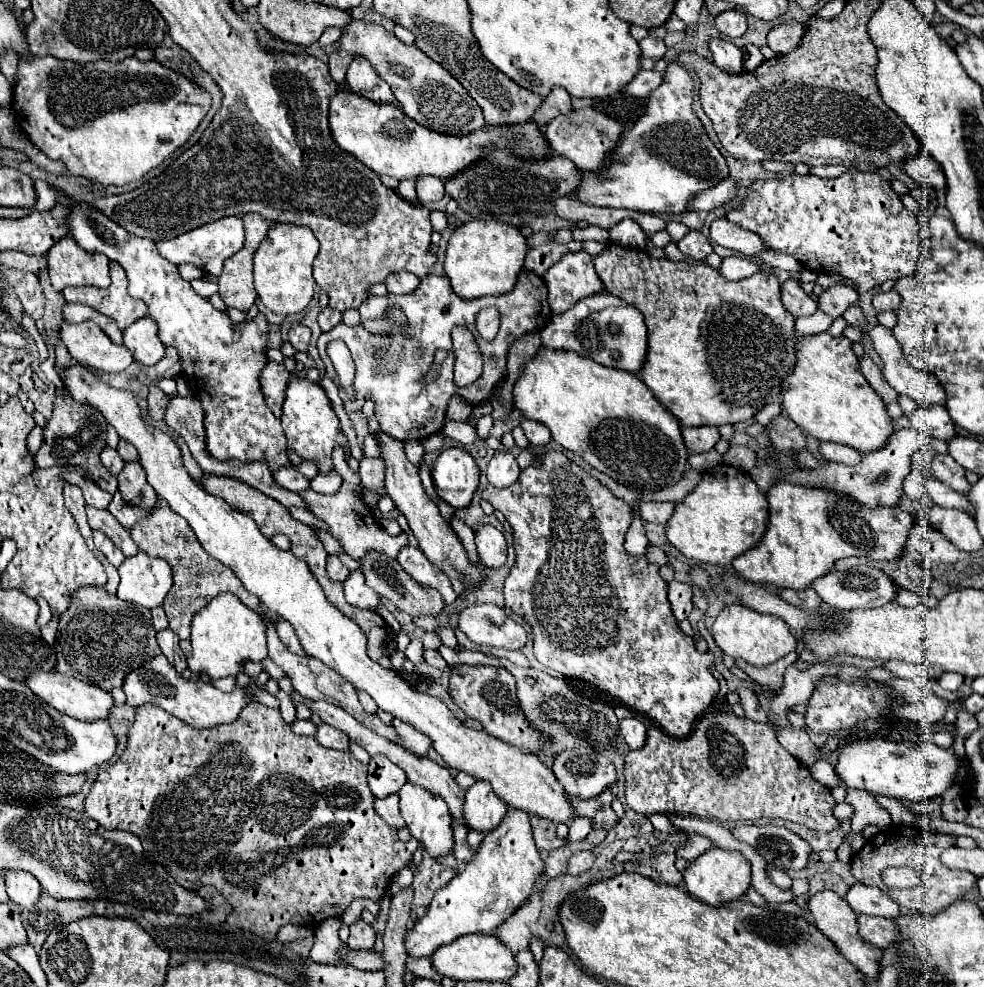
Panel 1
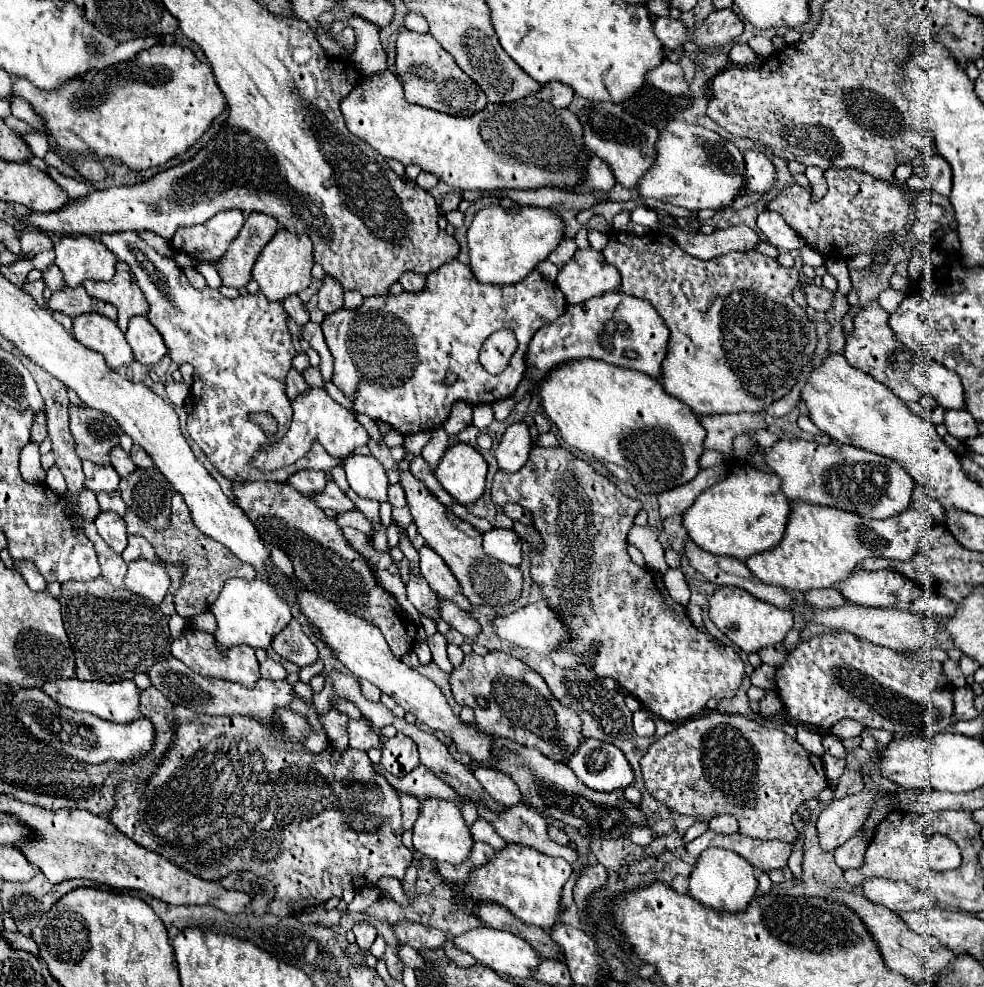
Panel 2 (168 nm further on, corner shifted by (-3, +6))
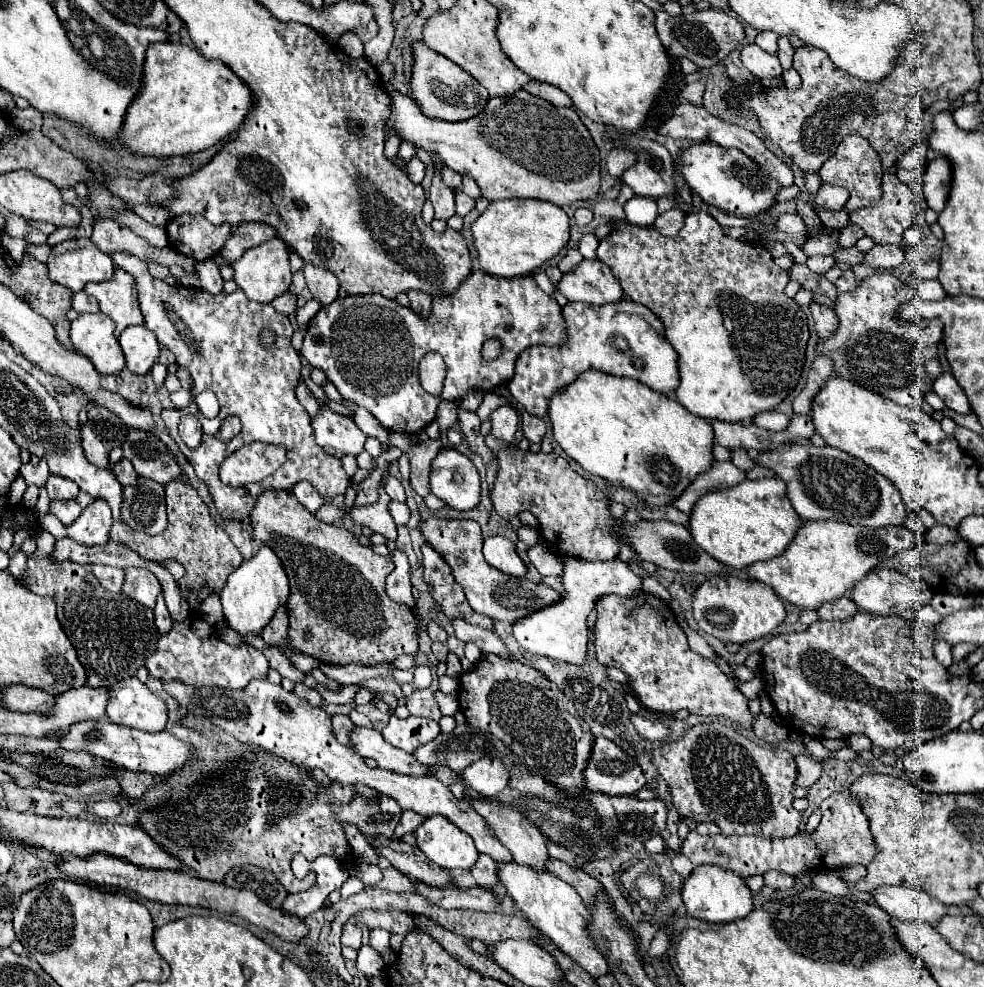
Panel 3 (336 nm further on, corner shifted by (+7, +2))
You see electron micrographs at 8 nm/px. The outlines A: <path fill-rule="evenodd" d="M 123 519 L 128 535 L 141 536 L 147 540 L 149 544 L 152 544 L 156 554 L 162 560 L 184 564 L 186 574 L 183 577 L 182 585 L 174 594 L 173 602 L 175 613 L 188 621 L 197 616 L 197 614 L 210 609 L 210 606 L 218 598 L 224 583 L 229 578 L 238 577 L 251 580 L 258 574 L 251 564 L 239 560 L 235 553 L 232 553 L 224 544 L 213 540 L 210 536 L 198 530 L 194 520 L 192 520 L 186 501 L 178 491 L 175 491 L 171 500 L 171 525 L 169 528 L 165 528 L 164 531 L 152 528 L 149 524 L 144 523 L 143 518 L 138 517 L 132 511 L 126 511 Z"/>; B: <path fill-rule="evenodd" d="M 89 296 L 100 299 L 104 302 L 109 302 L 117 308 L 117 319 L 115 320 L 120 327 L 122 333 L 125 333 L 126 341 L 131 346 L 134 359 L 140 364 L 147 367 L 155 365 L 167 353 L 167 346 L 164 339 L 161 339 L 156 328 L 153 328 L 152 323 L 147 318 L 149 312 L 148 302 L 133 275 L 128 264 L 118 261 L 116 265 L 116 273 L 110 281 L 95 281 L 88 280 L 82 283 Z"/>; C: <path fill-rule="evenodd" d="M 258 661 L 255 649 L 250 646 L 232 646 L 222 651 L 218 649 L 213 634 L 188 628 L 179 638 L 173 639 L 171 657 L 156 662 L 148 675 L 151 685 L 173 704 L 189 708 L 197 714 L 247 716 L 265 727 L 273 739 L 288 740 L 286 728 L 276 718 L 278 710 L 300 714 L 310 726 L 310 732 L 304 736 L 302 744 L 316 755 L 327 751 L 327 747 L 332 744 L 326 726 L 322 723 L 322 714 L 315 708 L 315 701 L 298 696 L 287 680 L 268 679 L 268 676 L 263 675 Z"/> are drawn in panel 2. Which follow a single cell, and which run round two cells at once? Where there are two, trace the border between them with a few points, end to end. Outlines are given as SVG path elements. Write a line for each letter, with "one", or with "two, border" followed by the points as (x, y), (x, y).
A: one
B: two, border (146, 316), (135, 315), (127, 324), (125, 332)
C: two, border (171, 657), (183, 661), (202, 675), (235, 681), (246, 687), (253, 686), (263, 675)

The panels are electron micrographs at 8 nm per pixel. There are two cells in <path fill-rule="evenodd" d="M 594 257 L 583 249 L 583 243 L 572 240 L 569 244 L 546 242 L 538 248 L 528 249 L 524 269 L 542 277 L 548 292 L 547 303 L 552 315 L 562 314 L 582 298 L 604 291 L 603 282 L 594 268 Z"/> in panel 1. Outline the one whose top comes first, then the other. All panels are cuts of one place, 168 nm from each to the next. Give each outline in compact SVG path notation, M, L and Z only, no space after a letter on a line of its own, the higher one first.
M572 240L569 244L559 244L558 242L546 242L538 248L528 249L524 260L524 269L530 270L542 277L545 271L561 259L561 255L566 252L578 252L583 249L583 243Z
M582 249L566 252L542 275L552 315L562 314L582 298L604 291L594 268L594 257Z

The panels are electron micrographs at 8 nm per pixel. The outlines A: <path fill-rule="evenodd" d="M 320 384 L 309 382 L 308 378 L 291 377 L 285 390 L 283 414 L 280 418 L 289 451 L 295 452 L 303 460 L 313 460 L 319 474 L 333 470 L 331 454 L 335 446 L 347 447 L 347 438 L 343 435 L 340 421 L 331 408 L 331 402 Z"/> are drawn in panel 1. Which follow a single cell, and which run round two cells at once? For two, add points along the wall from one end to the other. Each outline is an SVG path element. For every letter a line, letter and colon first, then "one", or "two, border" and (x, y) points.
A: one

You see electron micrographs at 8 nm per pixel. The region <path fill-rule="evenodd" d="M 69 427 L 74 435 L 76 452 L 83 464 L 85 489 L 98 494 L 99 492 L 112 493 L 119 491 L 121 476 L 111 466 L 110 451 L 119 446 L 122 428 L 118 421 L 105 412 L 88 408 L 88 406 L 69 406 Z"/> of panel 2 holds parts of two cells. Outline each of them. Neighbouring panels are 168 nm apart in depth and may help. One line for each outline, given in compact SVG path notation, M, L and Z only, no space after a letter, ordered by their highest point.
M71 405L69 427L81 461L91 460L96 464L111 465L110 451L119 446L123 433L115 418L86 405Z
M83 460L83 474L85 489L98 494L119 491L121 476L111 465L96 464L91 460Z

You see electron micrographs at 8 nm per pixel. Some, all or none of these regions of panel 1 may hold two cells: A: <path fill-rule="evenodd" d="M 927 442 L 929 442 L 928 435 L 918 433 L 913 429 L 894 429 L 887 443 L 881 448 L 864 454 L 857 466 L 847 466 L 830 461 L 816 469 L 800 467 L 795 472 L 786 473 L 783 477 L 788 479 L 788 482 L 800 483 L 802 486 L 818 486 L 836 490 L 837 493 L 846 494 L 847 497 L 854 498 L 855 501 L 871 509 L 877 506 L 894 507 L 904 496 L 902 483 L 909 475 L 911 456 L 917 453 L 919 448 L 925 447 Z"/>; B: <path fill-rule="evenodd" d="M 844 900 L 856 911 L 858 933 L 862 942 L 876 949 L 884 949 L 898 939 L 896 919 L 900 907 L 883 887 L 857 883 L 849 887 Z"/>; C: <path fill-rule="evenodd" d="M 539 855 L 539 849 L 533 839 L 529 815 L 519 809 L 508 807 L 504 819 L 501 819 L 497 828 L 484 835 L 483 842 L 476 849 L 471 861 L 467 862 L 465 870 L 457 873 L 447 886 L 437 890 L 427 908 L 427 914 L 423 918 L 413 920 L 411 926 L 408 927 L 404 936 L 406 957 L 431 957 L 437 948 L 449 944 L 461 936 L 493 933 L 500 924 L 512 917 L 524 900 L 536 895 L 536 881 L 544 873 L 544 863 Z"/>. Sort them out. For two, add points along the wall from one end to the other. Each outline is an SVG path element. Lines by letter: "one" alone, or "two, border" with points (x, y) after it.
A: one
B: two, border (858, 915), (864, 913), (895, 919)
C: one

